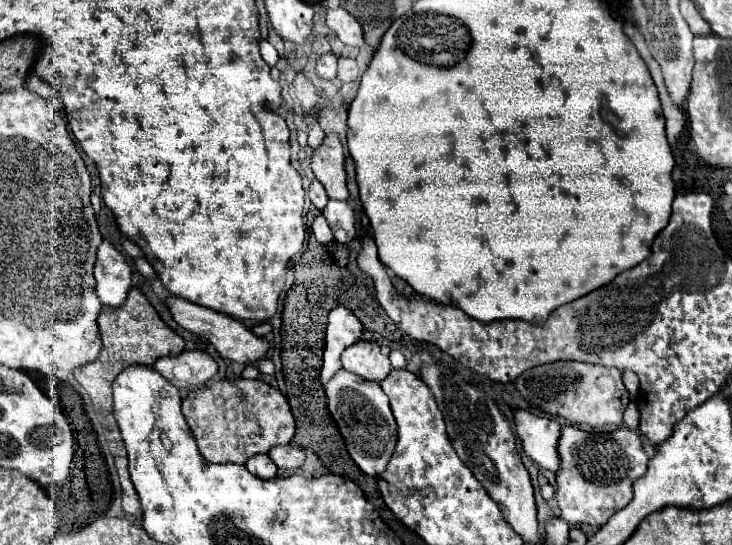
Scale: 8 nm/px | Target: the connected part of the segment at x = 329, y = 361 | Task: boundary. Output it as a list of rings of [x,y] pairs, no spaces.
[[[336,306],[328,314],[328,328],[326,328],[326,346],[322,354],[322,370],[320,380],[326,384],[332,374],[336,374],[340,366],[340,354],[360,340],[364,332],[364,324],[344,306]]]

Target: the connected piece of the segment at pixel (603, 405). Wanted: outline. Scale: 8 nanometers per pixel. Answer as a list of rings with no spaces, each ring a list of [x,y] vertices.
[[[584,362],[542,364],[520,374],[514,384],[524,400],[538,404],[542,412],[566,418],[574,426],[586,424],[598,430],[622,426],[622,416],[630,402],[628,390],[622,382],[622,372],[618,368],[604,368]]]

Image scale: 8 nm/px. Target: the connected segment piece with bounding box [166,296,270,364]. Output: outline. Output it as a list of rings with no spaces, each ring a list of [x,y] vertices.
[[[170,296],[168,302],[166,302],[172,318],[188,332],[196,334],[196,336],[204,336],[214,348],[216,352],[224,358],[224,360],[232,360],[232,362],[254,362],[254,360],[260,360],[264,358],[266,350],[268,350],[268,342],[254,336],[240,320],[232,318],[232,316],[226,316],[226,314],[220,314],[220,312],[212,312],[210,308],[204,308],[204,306],[198,306],[198,304],[192,304],[188,300],[182,300],[178,296]]]

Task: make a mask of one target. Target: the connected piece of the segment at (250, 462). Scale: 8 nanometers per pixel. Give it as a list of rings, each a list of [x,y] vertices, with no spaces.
[[[254,454],[254,456],[250,456],[250,458],[246,460],[246,468],[248,468],[254,476],[264,478],[264,480],[274,478],[276,472],[278,472],[278,468],[270,462],[270,458],[268,458],[266,454]]]

